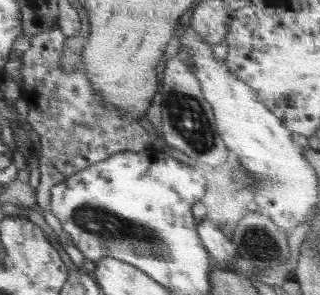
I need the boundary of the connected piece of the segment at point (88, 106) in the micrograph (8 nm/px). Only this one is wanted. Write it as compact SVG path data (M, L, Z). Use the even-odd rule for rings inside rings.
M57 23L50 31L37 34L31 40L32 47L23 57L22 73L25 77L24 96L31 108L30 123L41 135L43 156L41 183L37 192L37 204L51 208L52 190L60 182L103 162L119 152L141 152L147 149L149 136L137 121L121 116L108 103L104 94L96 88L84 66L79 64L75 72L65 72L64 48L68 37Z

